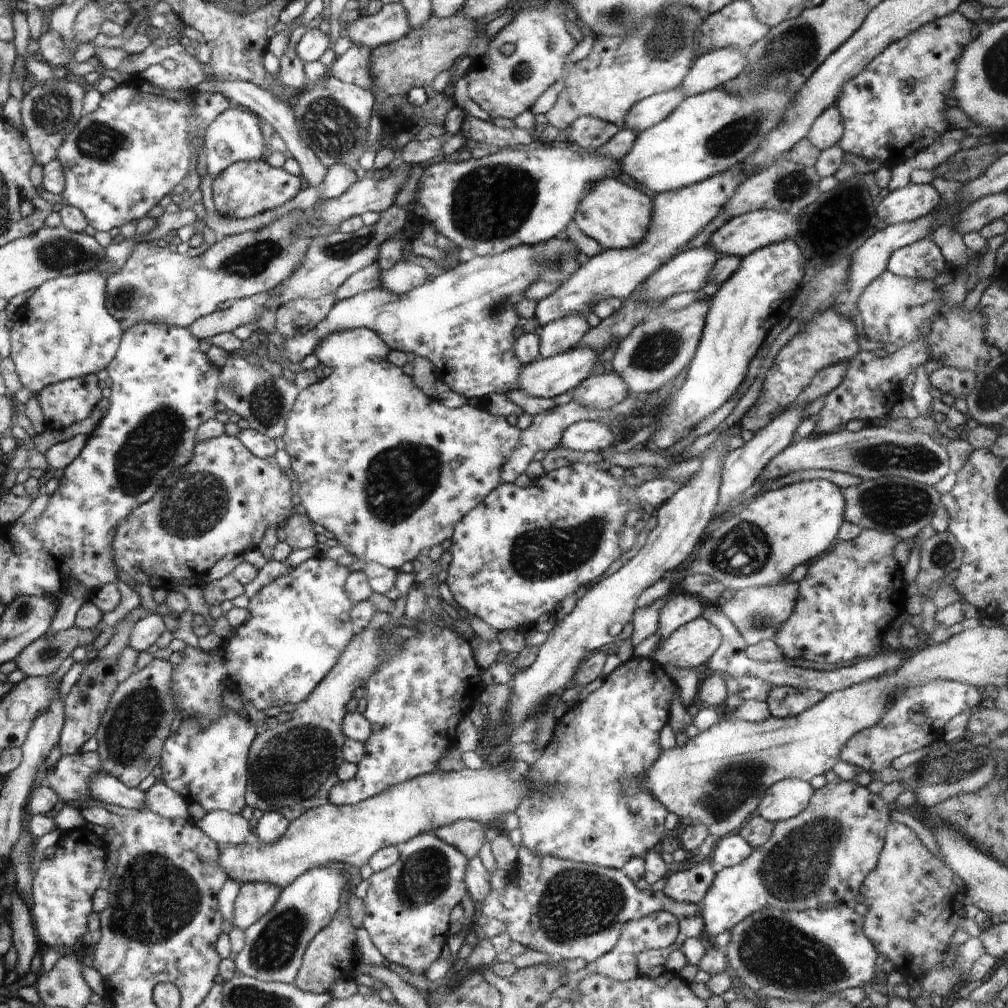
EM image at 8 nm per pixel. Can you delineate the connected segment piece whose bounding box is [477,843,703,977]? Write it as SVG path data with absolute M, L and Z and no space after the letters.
M521 843L516 851L517 860L513 865L514 874L508 876L508 882L501 891L490 891L484 900L480 902L477 910L479 915L505 922L506 932L510 935L511 940L522 944L525 949L550 954L554 959L574 960L575 958L582 958L587 963L592 963L615 947L621 935L622 925L655 912L666 911L677 918L679 933L676 940L669 947L662 950L648 949L639 954L639 974L648 977L650 969L654 968L654 966L662 966L668 960L670 953L680 948L687 938L698 937L702 934L703 916L701 915L701 906L676 902L669 899L663 891L640 890L624 874L622 869L611 869L550 855L539 855L532 852L532 849L529 849L524 843Z

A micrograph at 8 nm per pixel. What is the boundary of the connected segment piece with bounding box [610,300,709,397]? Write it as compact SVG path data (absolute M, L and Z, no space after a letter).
M700 301L685 309L666 312L636 325L636 328L620 342L615 357L610 361L614 373L626 383L630 395L648 395L654 390L660 390L686 370L698 348L709 309L706 302Z

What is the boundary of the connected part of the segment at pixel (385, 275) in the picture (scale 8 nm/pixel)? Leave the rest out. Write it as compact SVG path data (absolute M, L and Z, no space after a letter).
M400 260L391 270L381 270L384 289L402 294L423 285L428 279L429 271L423 266L415 265L411 260Z

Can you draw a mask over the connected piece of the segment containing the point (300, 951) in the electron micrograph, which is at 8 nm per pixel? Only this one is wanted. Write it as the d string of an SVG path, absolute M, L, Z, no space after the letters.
M316 867L308 869L302 876L293 880L292 884L284 887L279 892L278 900L274 903L272 910L245 930L245 945L241 952L233 956L238 973L260 979L265 983L293 983L306 947L336 914L344 885L345 880L340 870L335 872L327 867Z

